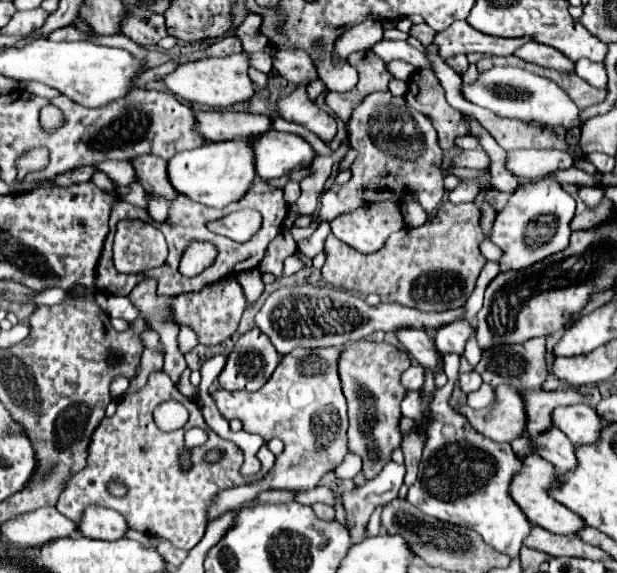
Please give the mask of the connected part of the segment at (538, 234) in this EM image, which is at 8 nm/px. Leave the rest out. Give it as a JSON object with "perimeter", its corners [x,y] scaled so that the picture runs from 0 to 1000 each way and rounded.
{"perimeter":[[[880,312],[864,323],[851,323],[838,330],[822,358],[806,372],[799,389],[796,421],[815,438],[809,462],[812,473],[844,473],[854,469],[877,452],[887,452],[896,442],[912,438],[922,428],[925,410],[925,382],[932,375],[932,351],[922,337],[916,337],[903,316]]]}

